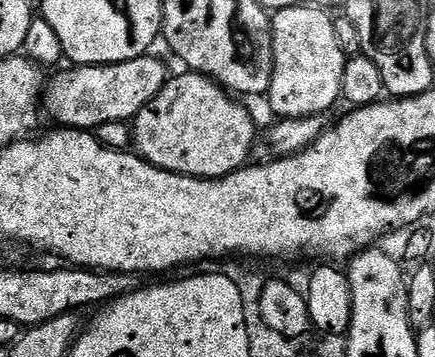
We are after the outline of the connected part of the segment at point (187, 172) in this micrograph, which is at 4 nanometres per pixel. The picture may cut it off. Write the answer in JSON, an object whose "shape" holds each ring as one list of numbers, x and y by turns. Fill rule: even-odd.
{"shape":[[181,71,178,77,177,74,170,76,163,91,159,91,153,102,143,107,143,111,139,111,139,115,133,118,132,144,139,156,145,161,150,161,157,169,182,173,184,177,225,177,237,169,246,168,253,151,253,142,257,140,259,132,259,125,253,122,252,115,240,103,242,104,240,100,234,99,209,77,192,71]]}

